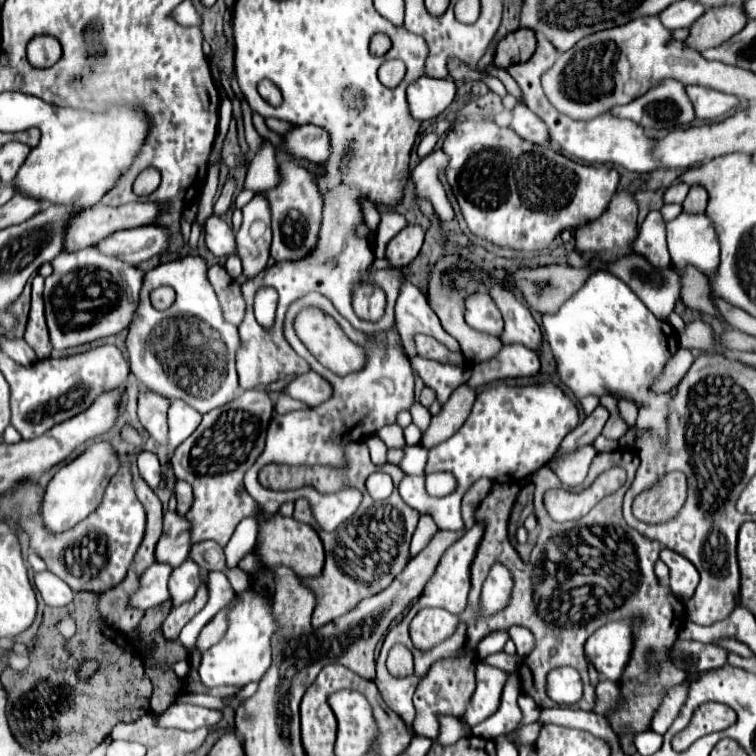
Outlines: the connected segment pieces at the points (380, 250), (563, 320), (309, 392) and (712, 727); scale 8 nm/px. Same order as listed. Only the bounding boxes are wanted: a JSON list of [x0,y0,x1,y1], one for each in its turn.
[[375,211,409,259],[543,271,675,441],[283,371,331,407],[677,703,735,751]]

